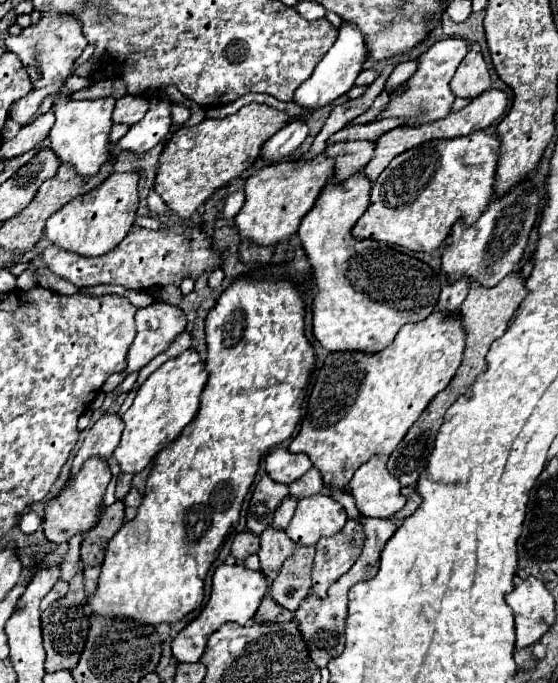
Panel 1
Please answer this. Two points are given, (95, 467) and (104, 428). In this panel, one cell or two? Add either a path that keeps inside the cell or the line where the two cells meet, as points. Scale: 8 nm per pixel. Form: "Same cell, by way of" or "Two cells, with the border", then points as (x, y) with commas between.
Two cells, with the border (71, 477), (75, 477), (83, 463), (91, 457), (110, 459)

